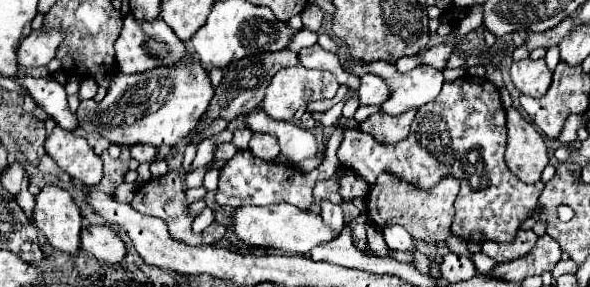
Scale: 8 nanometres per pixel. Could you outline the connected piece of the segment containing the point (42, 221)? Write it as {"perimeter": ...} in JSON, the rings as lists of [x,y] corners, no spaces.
{"perimeter":[[[49,185],[41,189],[35,201],[33,223],[57,251],[77,255],[81,247],[81,213],[71,195]]]}

